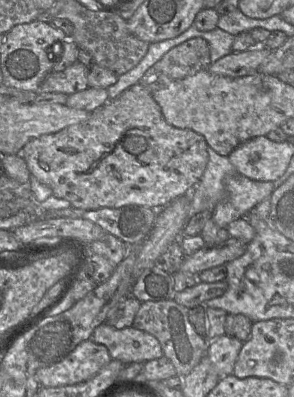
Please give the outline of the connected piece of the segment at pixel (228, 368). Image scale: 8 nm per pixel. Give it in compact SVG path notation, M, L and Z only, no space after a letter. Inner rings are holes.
M227 334L208 342L207 356L220 378L233 374L242 346L242 341Z

